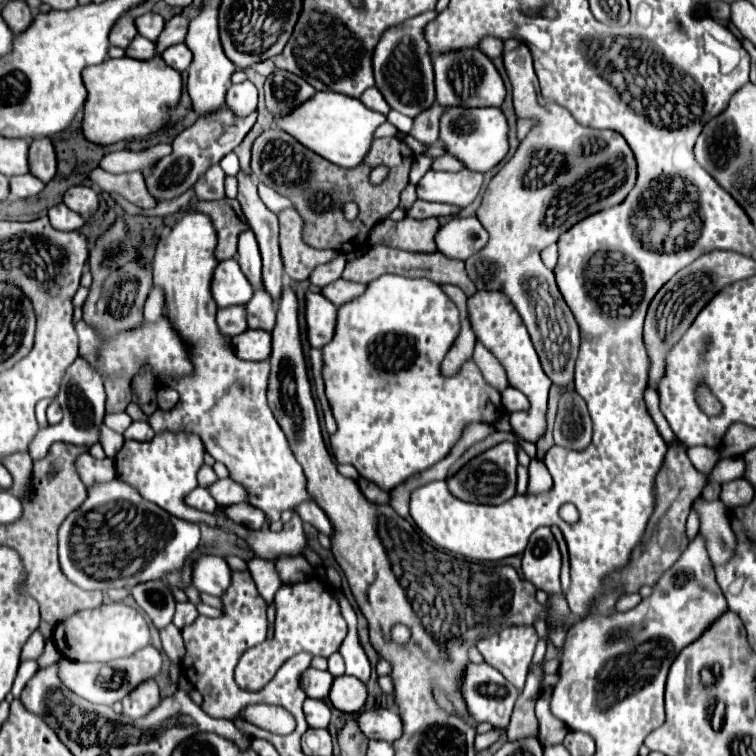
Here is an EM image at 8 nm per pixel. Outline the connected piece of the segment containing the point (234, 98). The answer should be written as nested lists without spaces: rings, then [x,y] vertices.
[[[246,80],[242,84],[232,84],[226,94],[226,106],[236,112],[236,116],[248,116],[256,110],[256,86]]]

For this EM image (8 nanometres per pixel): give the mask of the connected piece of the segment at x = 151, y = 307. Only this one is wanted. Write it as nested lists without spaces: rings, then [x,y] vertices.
[[[154,286],[146,300],[146,306],[144,306],[144,318],[154,322],[162,316],[162,312],[164,312],[164,292],[162,292],[162,288]]]

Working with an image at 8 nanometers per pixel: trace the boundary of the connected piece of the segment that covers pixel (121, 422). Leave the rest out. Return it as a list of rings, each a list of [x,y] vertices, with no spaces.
[[[114,412],[106,416],[106,426],[112,428],[118,434],[124,434],[124,430],[132,424],[132,418],[126,412]]]

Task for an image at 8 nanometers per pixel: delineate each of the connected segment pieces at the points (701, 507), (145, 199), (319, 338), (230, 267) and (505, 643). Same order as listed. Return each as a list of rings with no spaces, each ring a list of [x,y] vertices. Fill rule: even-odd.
[[[722,500],[714,502],[700,502],[694,504],[700,512],[700,534],[706,538],[706,548],[712,558],[712,564],[720,566],[726,564],[728,558],[736,554],[736,536],[730,528],[728,508],[722,504]]]
[[[96,168],[90,172],[90,180],[96,182],[104,192],[116,192],[130,204],[150,210],[158,202],[146,192],[144,178],[140,172],[122,172],[122,174],[110,174],[102,168]]]
[[[308,292],[306,324],[308,324],[308,340],[312,348],[324,348],[332,340],[336,332],[336,312],[338,308],[322,294]]]
[[[234,258],[218,264],[214,278],[212,278],[212,296],[218,304],[218,308],[248,304],[252,294],[254,294],[254,290],[248,284],[246,276],[240,270],[240,264]]]
[[[506,626],[500,632],[478,640],[476,646],[490,666],[500,670],[510,684],[522,690],[536,642],[538,634],[534,626]]]

